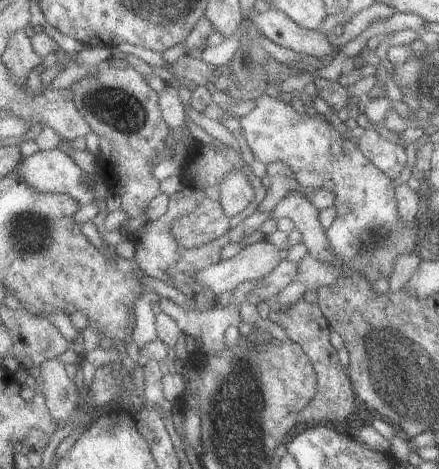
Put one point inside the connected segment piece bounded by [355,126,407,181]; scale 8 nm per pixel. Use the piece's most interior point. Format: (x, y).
(389, 157)

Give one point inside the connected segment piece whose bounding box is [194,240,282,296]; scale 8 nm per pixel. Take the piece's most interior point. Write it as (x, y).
(253, 262)

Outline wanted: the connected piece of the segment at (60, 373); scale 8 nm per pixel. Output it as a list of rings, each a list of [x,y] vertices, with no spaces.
[[[60,357],[44,360],[44,363],[40,364],[39,380],[44,387],[37,391],[44,394],[50,416],[59,423],[68,420],[80,404],[77,387],[68,377],[66,365]]]

